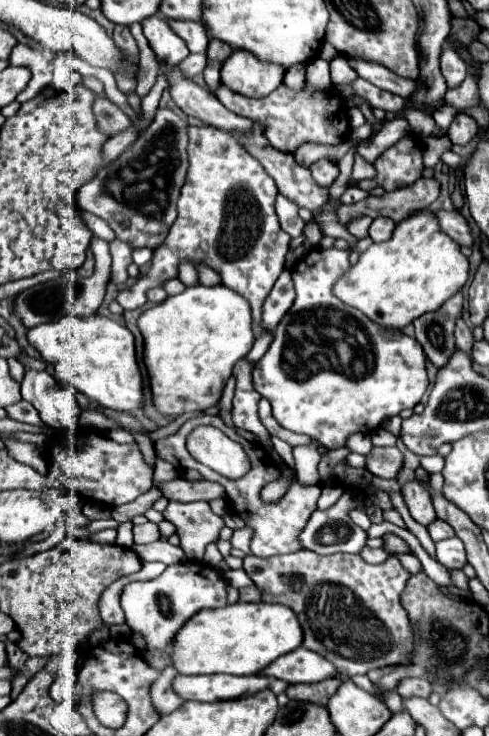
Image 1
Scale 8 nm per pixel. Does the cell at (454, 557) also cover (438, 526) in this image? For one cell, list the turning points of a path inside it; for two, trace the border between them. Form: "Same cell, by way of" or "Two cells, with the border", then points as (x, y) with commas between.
Two cells, with the border (435, 544), (438, 541), (443, 541), (444, 539), (449, 539), (455, 536)

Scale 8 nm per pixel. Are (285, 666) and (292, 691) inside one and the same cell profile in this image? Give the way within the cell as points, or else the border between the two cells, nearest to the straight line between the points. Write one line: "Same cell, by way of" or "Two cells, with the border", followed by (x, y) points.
Two cells, with the border (289, 684), (319, 683), (320, 681), (325, 681), (329, 678), (336, 678), (339, 679), (341, 682)

